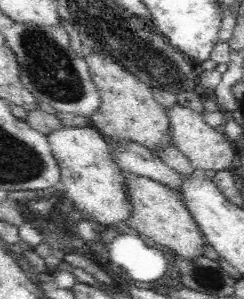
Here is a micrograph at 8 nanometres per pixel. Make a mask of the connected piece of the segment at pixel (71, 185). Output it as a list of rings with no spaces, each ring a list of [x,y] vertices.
[[[64,127],[52,129],[45,135],[56,163],[62,169],[63,191],[78,205],[90,223],[103,224],[103,228],[126,229],[125,217],[131,205],[127,198],[124,171],[112,158],[106,138],[93,127]]]

